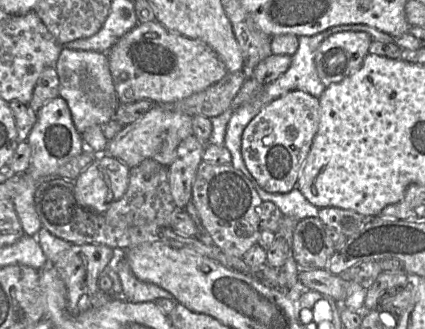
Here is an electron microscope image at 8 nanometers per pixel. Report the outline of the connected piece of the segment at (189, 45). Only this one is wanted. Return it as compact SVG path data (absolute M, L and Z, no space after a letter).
M157 20L138 23L107 52L118 100L123 103L150 100L168 104L201 92L228 73L224 63L205 42L168 29Z

